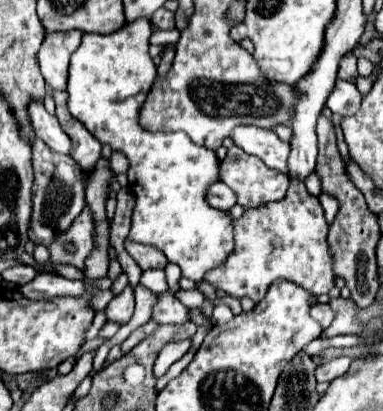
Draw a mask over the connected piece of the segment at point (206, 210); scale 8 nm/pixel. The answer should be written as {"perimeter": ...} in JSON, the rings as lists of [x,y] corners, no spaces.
{"perimeter":[[[140,19],[126,23],[110,35],[88,33],[82,37],[80,47],[70,59],[70,77],[68,77],[68,109],[70,113],[84,123],[84,127],[100,141],[108,143],[112,149],[122,151],[128,161],[128,181],[134,191],[136,205],[132,213],[132,229],[128,239],[160,249],[170,263],[176,263],[182,269],[182,277],[192,281],[202,281],[204,275],[216,265],[224,265],[224,257],[232,253],[232,217],[228,211],[212,209],[206,201],[206,191],[220,177],[220,161],[212,149],[204,149],[186,133],[148,133],[138,125],[138,111],[150,91],[150,85],[156,79],[156,67],[148,53],[150,47],[150,19]]]}

